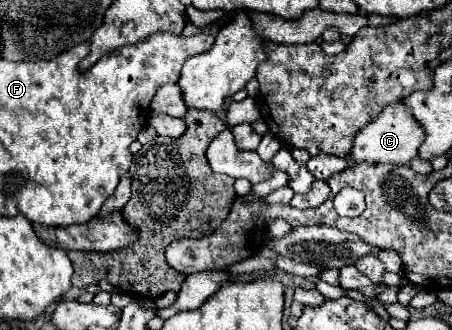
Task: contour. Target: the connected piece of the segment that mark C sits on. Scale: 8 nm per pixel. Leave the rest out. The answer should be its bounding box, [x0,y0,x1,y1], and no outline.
[350,102,424,168]

